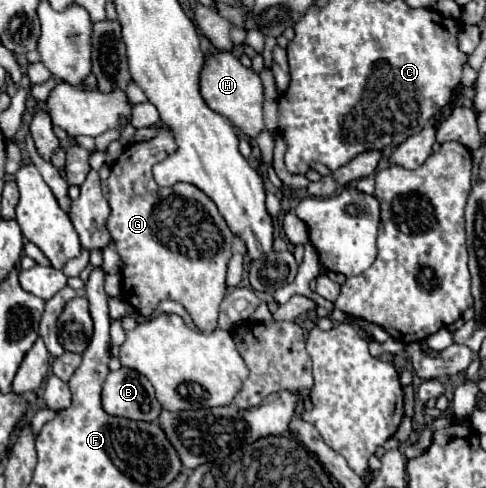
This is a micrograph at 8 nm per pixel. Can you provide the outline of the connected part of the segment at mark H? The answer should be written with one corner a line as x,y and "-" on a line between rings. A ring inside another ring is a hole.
214,52
206,60
202,74
200,74
200,94
214,112
226,116
248,138
256,138
264,130
264,118
262,118
264,86
262,86
262,80
252,68
242,66
242,62
232,52

